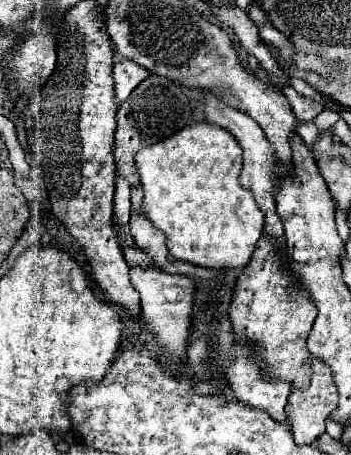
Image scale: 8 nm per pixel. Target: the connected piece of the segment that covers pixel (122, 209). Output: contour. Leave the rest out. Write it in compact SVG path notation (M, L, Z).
M118 175L116 193L114 193L114 223L118 223L118 227L122 227L120 231L126 235L124 237L126 247L134 245L134 237L130 235L130 227L128 227L128 217L130 217L130 185L126 185L126 181Z

